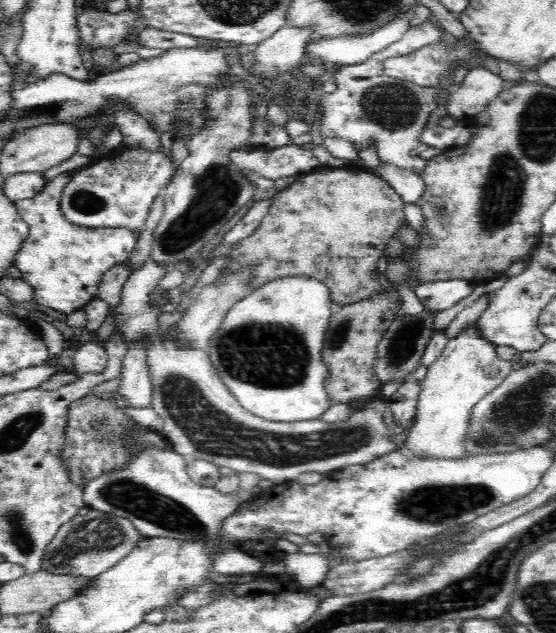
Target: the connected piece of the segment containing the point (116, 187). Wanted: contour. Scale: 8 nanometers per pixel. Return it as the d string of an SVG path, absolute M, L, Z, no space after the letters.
M132 147L126 148L118 156L105 156L85 168L78 169L78 172L66 182L60 204L62 214L70 222L82 228L126 227L139 234L144 230L149 209L154 200L162 194L166 184L170 184L176 170L178 170L178 164L172 160L172 155L164 157L160 149L150 151L146 147Z

